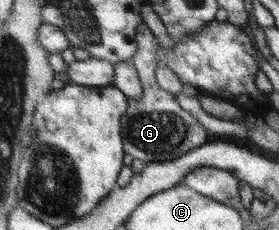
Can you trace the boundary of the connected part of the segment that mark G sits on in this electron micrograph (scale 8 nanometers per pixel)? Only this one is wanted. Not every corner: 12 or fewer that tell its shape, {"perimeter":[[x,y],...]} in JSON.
{"perimeter":[[138,26],[143,90],[127,97],[122,149],[144,163],[207,142],[207,132],[156,84],[156,41]]}

